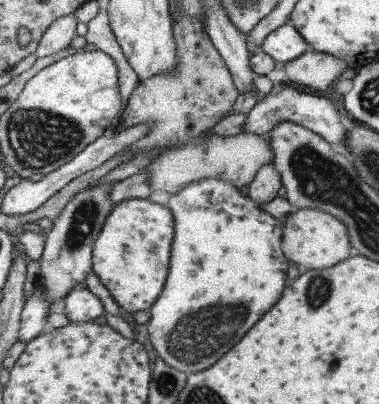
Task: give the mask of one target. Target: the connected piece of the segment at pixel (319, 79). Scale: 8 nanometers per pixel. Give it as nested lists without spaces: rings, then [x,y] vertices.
[[[308,49],[300,57],[285,62],[283,73],[285,82],[297,87],[307,87],[311,91],[326,91],[330,84],[347,68],[345,62],[328,54]]]

